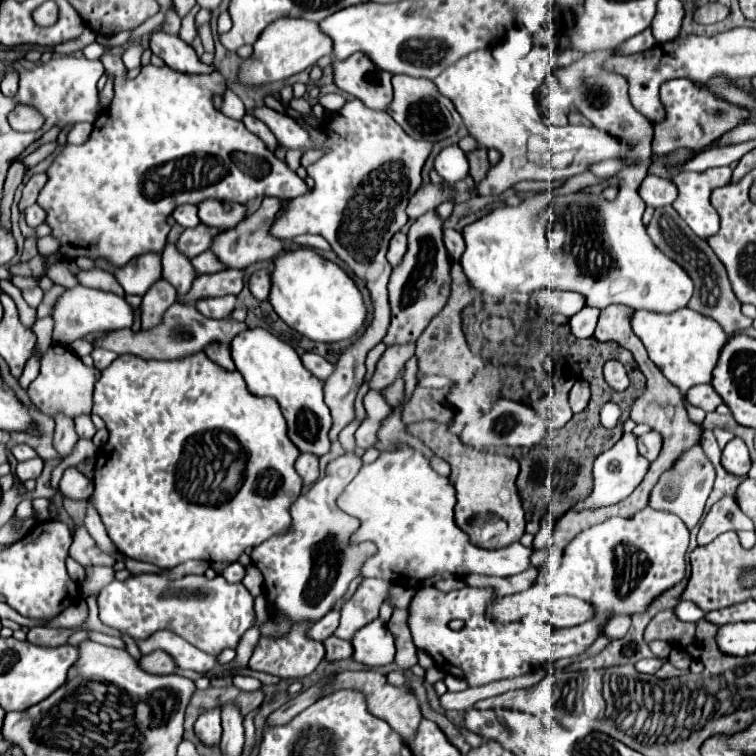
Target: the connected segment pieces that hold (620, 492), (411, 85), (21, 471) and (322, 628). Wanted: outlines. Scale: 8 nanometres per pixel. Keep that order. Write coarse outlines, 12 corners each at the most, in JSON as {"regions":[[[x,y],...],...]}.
{"regions":[[[624,433],[592,467],[592,493],[570,511],[626,499],[650,461]],[[394,75],[388,115],[414,139],[442,141],[460,115],[428,79]],[[42,459],[22,461],[16,467],[18,479],[38,479]],[[326,613],[308,629],[308,639],[324,641],[336,631],[340,613]]]}

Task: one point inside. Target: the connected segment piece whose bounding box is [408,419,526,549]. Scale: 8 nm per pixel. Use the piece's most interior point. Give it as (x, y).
(488, 510)

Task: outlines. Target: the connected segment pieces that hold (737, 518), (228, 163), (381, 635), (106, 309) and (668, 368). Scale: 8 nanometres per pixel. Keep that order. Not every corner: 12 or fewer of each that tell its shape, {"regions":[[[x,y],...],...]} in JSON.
{"regions":[[[734,495],[714,503],[698,531],[698,545],[724,531],[754,530]],[[146,65],[38,195],[63,259],[160,253],[180,203],[306,181],[212,93]],[[380,619],[352,639],[352,659],[368,667],[390,665],[394,637]],[[76,285],[52,307],[52,343],[132,327],[114,293]],[[692,309],[634,311],[632,331],[682,395],[710,383],[726,333]]]}

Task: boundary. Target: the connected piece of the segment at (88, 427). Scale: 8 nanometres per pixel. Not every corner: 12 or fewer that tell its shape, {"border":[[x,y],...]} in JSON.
{"border":[[90,415],[74,419],[75,431],[82,439],[92,439],[96,427]]}

